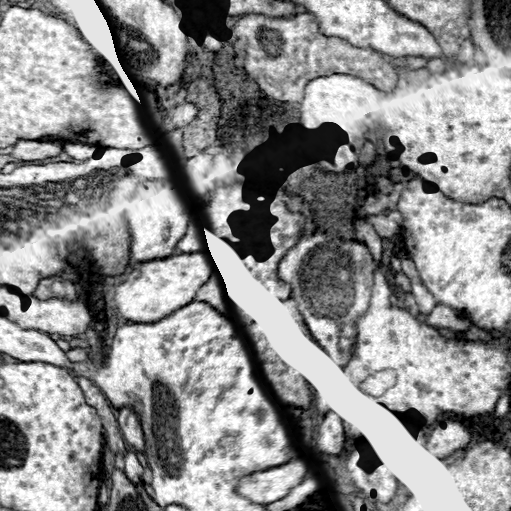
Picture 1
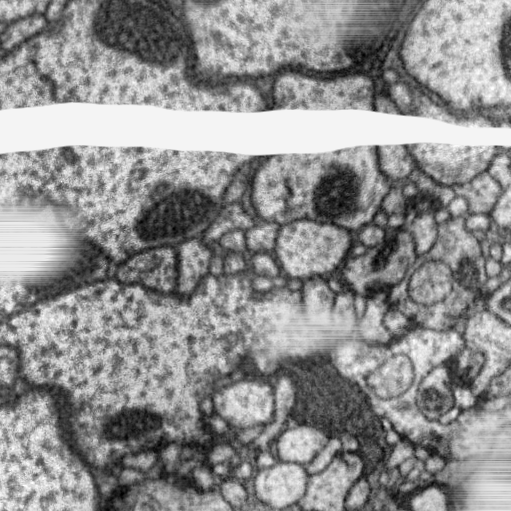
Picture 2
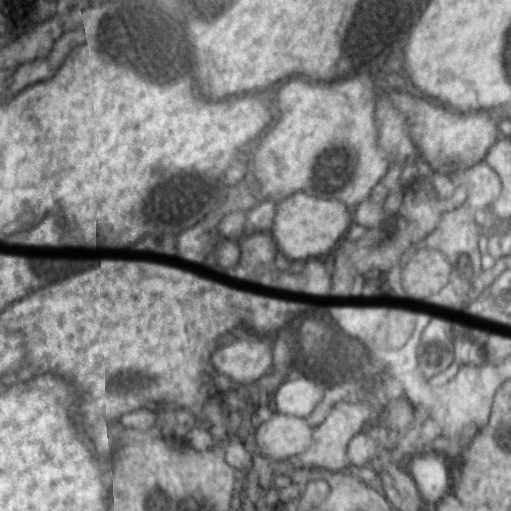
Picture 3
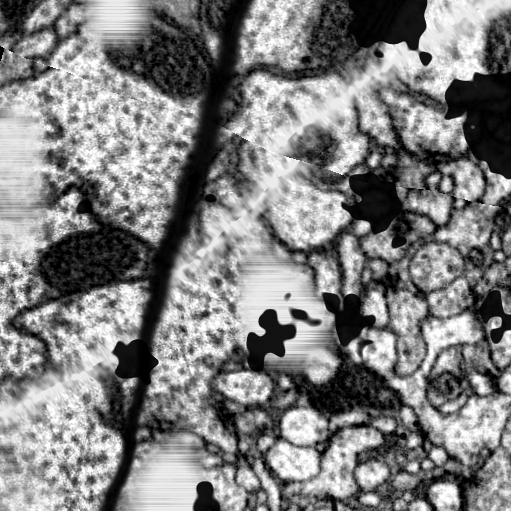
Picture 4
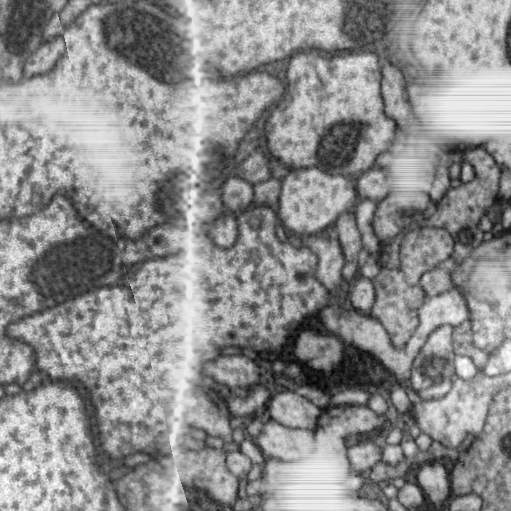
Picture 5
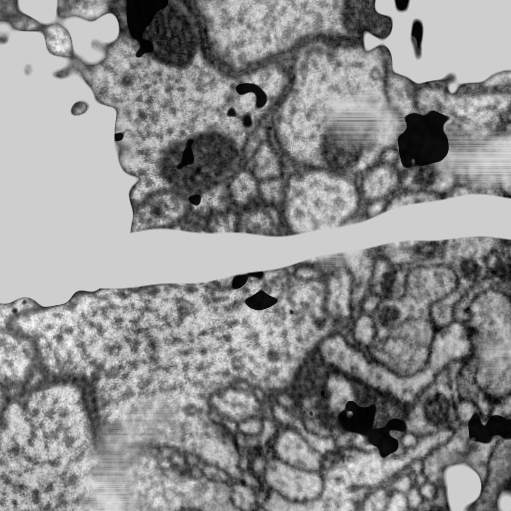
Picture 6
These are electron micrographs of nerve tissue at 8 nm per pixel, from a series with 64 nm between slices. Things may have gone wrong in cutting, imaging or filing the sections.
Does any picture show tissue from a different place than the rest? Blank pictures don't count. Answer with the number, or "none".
1

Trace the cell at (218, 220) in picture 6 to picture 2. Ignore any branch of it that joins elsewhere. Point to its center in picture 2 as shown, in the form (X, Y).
(235, 264)

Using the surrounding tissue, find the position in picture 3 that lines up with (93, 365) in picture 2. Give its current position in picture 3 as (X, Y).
(95, 355)

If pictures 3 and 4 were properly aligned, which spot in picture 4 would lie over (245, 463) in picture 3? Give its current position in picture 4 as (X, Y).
(253, 486)

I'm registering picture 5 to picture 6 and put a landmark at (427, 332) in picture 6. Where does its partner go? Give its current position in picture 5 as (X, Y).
(422, 298)

